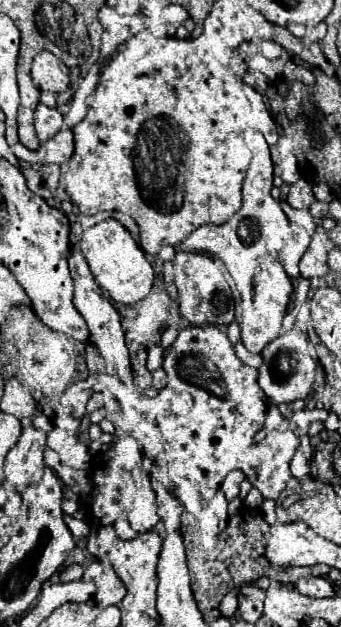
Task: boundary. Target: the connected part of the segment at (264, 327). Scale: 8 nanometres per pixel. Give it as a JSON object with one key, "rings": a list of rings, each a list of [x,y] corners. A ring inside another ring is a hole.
{"rings":[[[244,133],[244,141],[252,153],[252,161],[242,187],[242,197],[244,197],[242,209],[222,225],[198,227],[182,241],[182,247],[210,251],[224,261],[228,273],[232,275],[240,291],[242,343],[250,353],[260,353],[272,339],[278,337],[280,323],[283,321],[292,295],[292,281],[280,261],[280,251],[286,247],[286,243],[292,237],[292,223],[282,211],[282,205],[270,197],[272,189],[270,145],[266,143],[262,133]]]}

